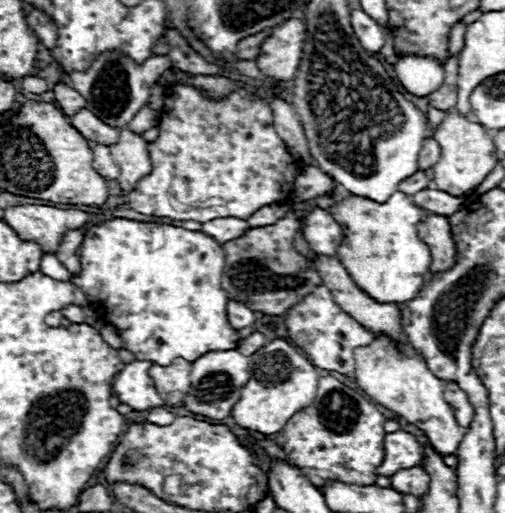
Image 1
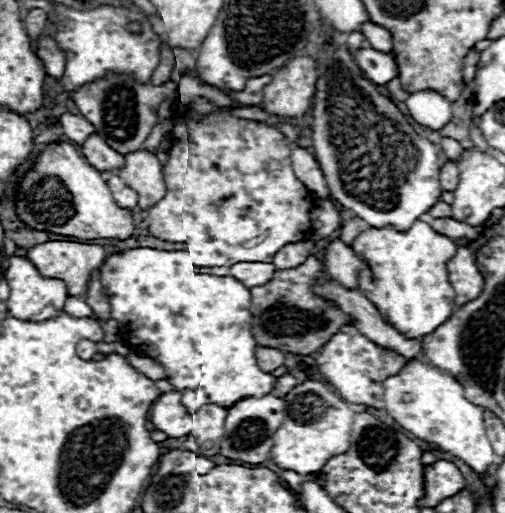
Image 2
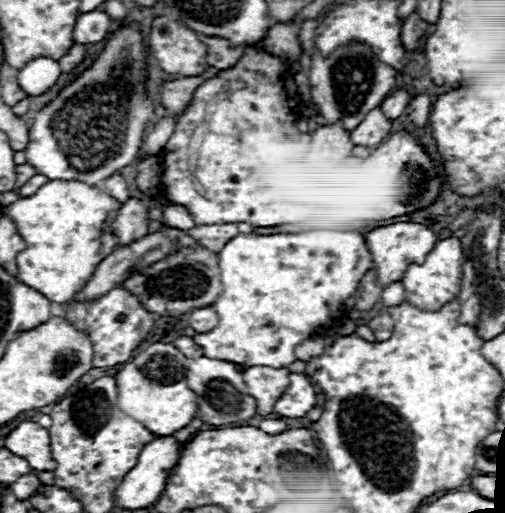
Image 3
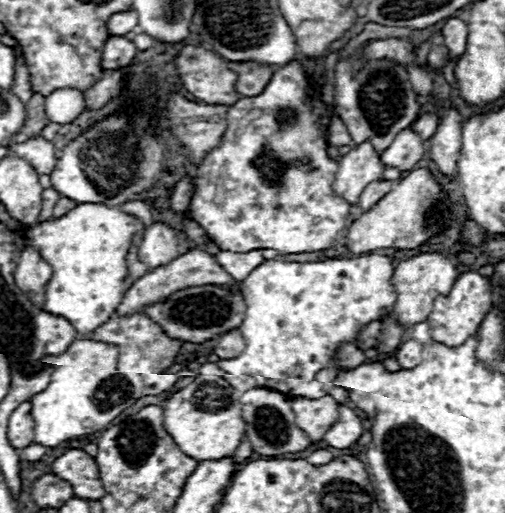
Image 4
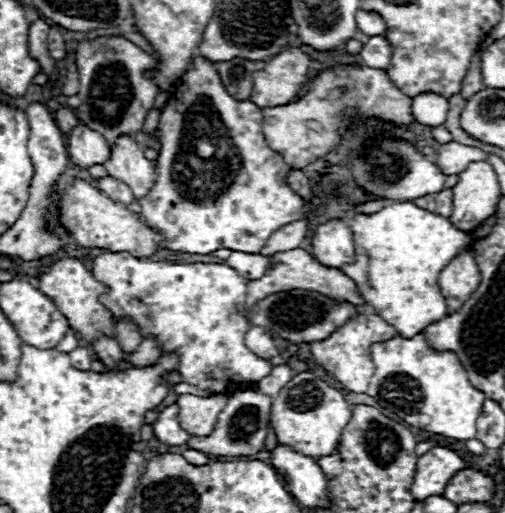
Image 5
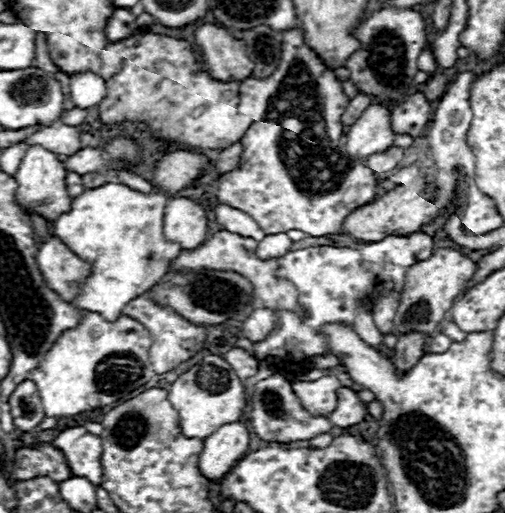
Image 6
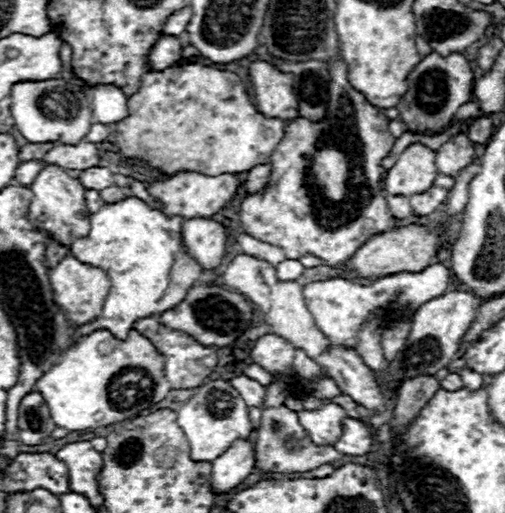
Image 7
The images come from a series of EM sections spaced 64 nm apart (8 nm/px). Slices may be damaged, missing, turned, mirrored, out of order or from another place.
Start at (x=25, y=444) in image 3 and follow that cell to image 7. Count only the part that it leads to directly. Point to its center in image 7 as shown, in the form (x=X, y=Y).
(x=83, y=464)

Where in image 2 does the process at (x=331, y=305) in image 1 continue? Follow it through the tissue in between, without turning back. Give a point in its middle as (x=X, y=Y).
(x=354, y=365)

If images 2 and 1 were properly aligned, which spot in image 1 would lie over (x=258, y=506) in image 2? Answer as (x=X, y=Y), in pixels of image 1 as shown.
(x=215, y=462)

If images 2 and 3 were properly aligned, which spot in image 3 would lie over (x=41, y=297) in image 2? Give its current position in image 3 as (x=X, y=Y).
(x=426, y=278)

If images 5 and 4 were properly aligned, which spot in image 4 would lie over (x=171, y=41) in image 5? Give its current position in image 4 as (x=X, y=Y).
(x=322, y=40)

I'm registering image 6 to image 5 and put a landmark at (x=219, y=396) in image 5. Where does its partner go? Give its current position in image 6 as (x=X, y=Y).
(x=297, y=379)

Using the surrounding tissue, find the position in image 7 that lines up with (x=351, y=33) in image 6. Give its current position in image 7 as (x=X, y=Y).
(x=396, y=75)

